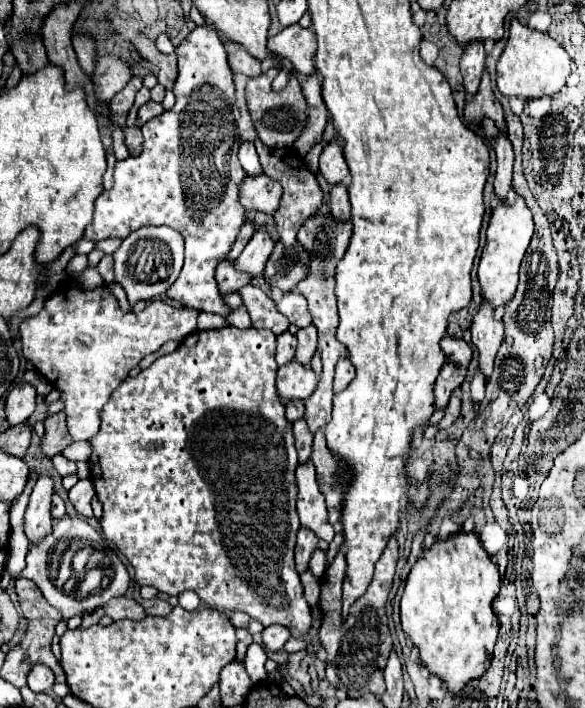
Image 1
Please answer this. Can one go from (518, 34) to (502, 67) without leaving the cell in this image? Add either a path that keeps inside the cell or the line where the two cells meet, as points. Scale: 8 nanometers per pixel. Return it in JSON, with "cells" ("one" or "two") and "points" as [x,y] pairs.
{"cells":"one","points":[[520,55]]}

